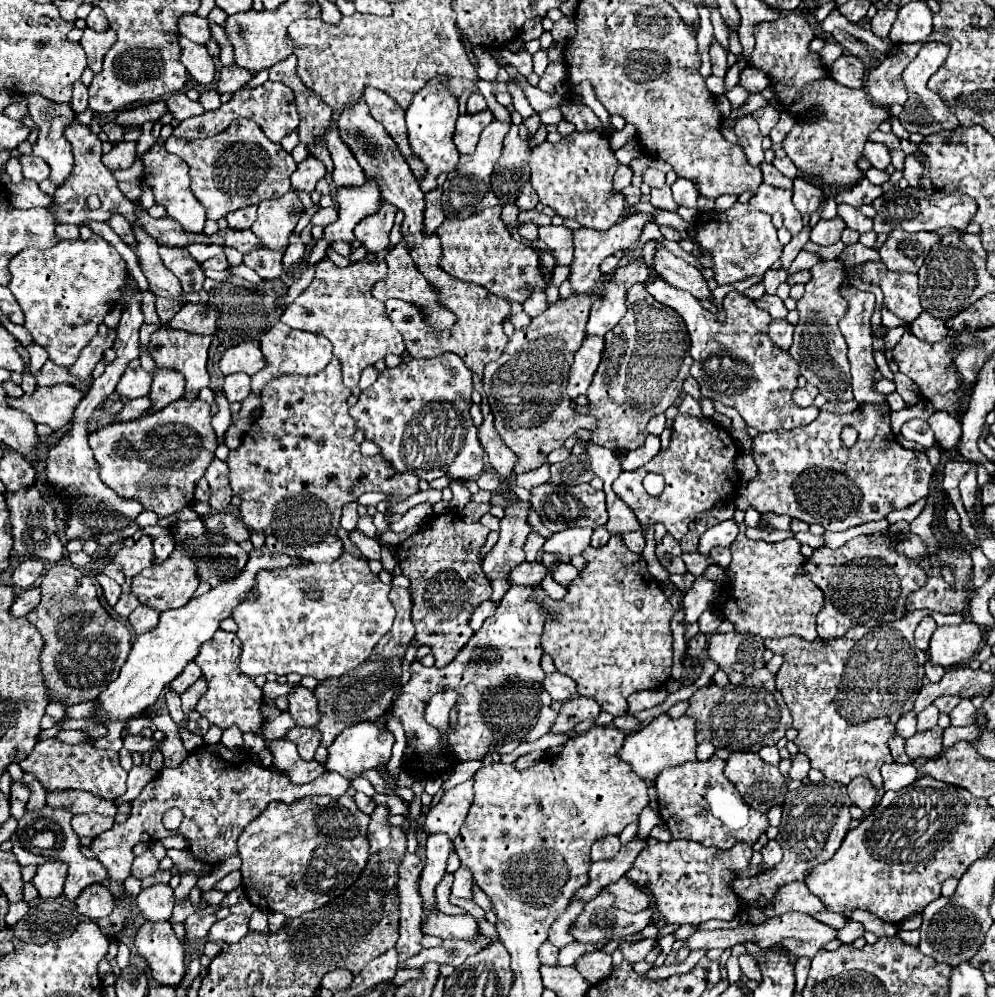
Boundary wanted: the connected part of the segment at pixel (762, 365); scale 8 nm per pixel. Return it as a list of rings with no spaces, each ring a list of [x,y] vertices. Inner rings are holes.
[[[661,276],[647,282],[645,288],[655,300],[671,306],[683,316],[691,336],[691,356],[695,360],[691,366],[691,376],[699,382],[703,396],[733,406],[741,418],[759,432],[771,432],[777,428],[789,430],[811,424],[817,418],[819,408],[801,408],[793,402],[791,394],[797,388],[799,366],[789,352],[775,348],[767,334],[767,312],[757,308],[753,300],[737,290],[731,290],[723,300],[727,320],[725,324],[719,324],[717,316],[705,310],[691,292],[671,288],[671,284],[667,284]]]

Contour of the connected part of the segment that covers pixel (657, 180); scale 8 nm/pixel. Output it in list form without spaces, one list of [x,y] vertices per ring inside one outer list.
[[[649,168],[649,170],[643,174],[643,182],[649,184],[651,188],[663,188],[663,186],[665,186],[665,174],[659,172],[659,170]]]

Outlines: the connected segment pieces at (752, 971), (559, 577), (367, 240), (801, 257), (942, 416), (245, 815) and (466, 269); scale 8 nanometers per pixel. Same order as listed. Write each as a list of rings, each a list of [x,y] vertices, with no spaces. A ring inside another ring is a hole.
[[[743,954],[739,956],[739,966],[741,972],[751,978],[751,980],[759,980],[759,964],[755,964],[755,958],[751,954]]]
[[[560,563],[553,571],[553,579],[564,588],[567,588],[569,582],[576,578],[578,574],[578,570],[571,563]]]
[[[383,202],[377,214],[363,218],[355,226],[355,238],[373,254],[385,250],[389,244],[389,232],[393,228],[393,218],[395,218],[395,206]]]
[[[801,250],[801,252],[797,254],[797,258],[793,260],[793,264],[791,264],[791,268],[789,268],[789,274],[795,274],[795,272],[799,272],[799,270],[809,270],[811,264],[817,264],[817,262],[819,262],[819,254],[811,254],[811,252]]]
[[[933,412],[929,416],[929,426],[935,432],[937,444],[945,450],[955,448],[957,440],[961,438],[961,424],[955,416],[951,416],[949,412]]]
[[[217,742],[217,744],[205,744],[201,746],[199,750],[191,752],[179,766],[171,768],[163,768],[143,790],[141,794],[131,800],[131,812],[129,812],[129,818],[123,822],[123,824],[113,824],[113,828],[109,828],[107,832],[99,834],[99,838],[95,838],[91,842],[91,850],[93,854],[97,856],[97,860],[107,868],[111,880],[115,882],[123,882],[127,876],[129,876],[129,870],[131,870],[131,864],[133,864],[133,846],[143,842],[143,844],[153,844],[153,842],[159,842],[161,838],[165,836],[171,836],[169,830],[163,828],[163,814],[171,808],[179,808],[185,818],[181,822],[181,826],[177,828],[175,834],[183,836],[189,840],[189,848],[193,852],[195,858],[203,860],[205,864],[209,866],[217,866],[221,862],[225,862],[227,858],[231,856],[237,856],[237,838],[241,836],[243,828],[253,822],[265,808],[271,800],[279,800],[279,802],[295,802],[295,800],[301,800],[303,796],[309,796],[309,794],[327,794],[327,796],[343,796],[349,788],[349,780],[345,780],[343,776],[335,774],[335,772],[323,772],[323,776],[319,776],[317,780],[313,782],[307,782],[307,784],[291,784],[285,776],[281,774],[275,774],[271,772],[269,768],[263,768],[263,766],[257,766],[253,762],[253,756],[245,750],[237,750],[237,748],[227,748],[223,742]]]
[[[495,208],[477,212],[467,220],[445,220],[435,234],[441,238],[441,268],[449,276],[479,284],[509,302],[525,302],[535,290],[545,292],[547,282],[539,268],[539,254],[509,234]]]

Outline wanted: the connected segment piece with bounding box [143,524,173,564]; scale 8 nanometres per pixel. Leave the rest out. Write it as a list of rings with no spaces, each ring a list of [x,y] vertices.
[[[157,524],[157,526],[145,526],[143,532],[153,538],[153,550],[155,550],[153,564],[161,564],[163,560],[167,560],[167,556],[171,556],[173,552],[173,538],[169,536],[167,528],[161,528]]]

